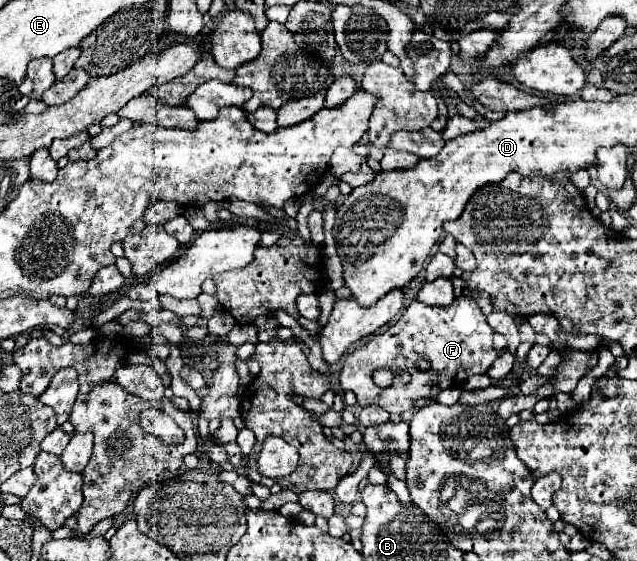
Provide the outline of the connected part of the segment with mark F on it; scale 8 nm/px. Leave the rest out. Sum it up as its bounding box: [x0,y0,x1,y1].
[340,297,496,413]

